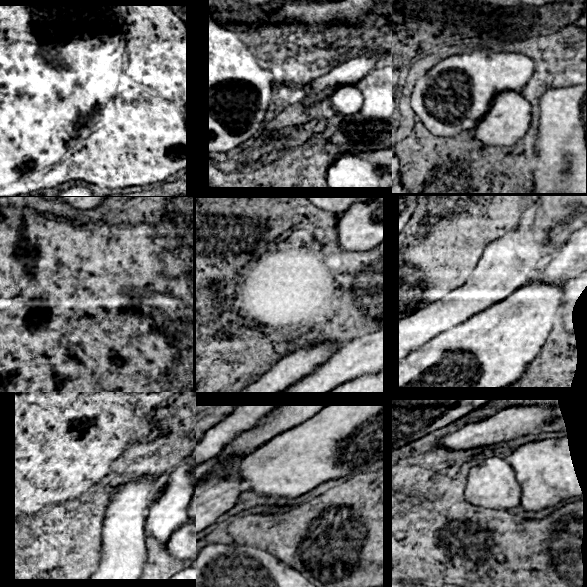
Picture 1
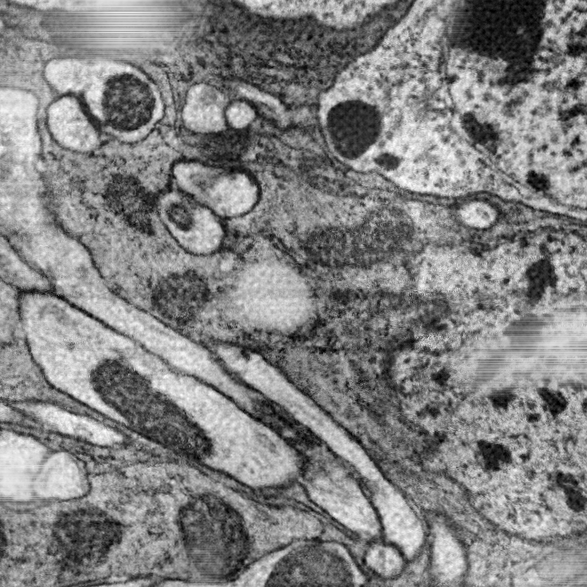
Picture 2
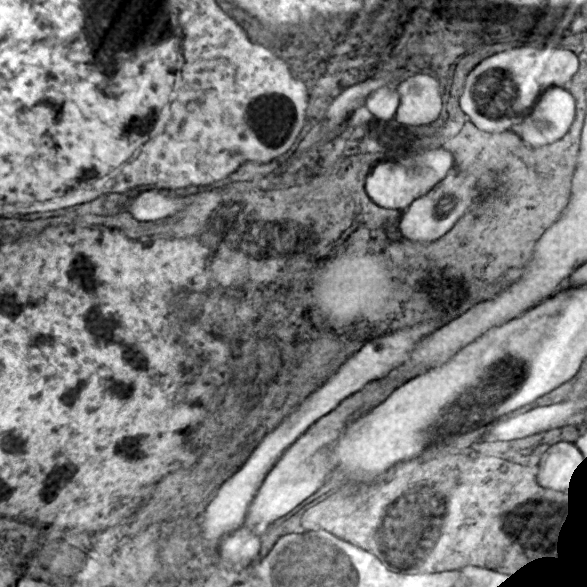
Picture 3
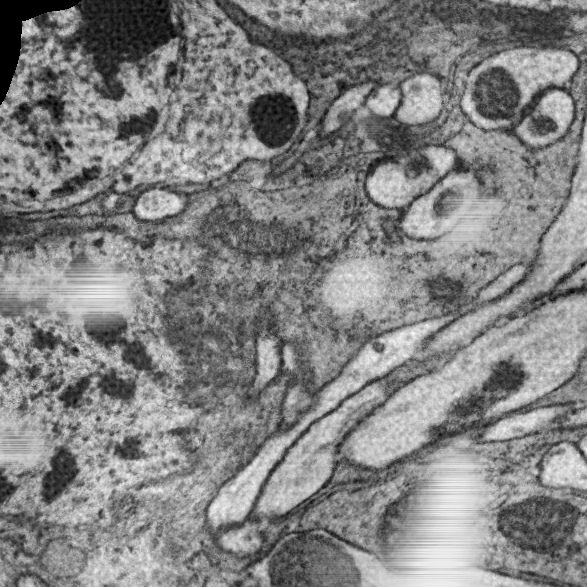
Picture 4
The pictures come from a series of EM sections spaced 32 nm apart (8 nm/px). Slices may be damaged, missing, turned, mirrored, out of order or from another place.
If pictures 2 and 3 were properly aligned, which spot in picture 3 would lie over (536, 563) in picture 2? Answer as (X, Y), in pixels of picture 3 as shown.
(88, 555)

